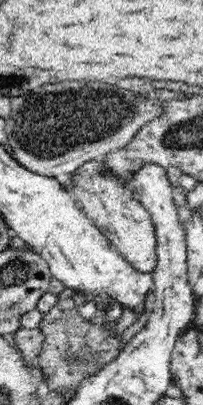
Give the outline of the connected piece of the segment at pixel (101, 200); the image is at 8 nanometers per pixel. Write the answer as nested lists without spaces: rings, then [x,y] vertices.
[[[90,158],[72,173],[70,188],[79,208],[102,230],[114,249],[141,274],[153,274],[159,264],[158,229],[151,211],[136,197],[134,187],[114,172],[104,158]]]

